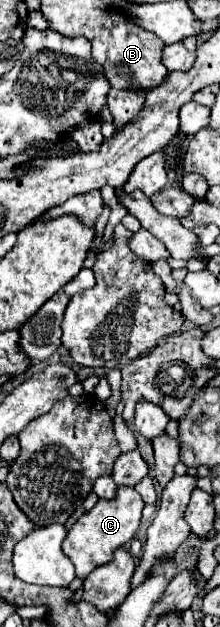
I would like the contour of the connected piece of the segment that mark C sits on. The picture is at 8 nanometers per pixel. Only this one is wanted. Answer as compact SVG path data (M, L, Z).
M119 487L117 497L113 501L99 499L91 511L87 511L77 519L77 523L67 531L67 537L61 545L63 553L75 565L75 577L85 579L95 567L109 563L117 547L123 547L133 539L135 531L139 529L141 509L143 509L143 501L141 497L137 497L133 487Z

